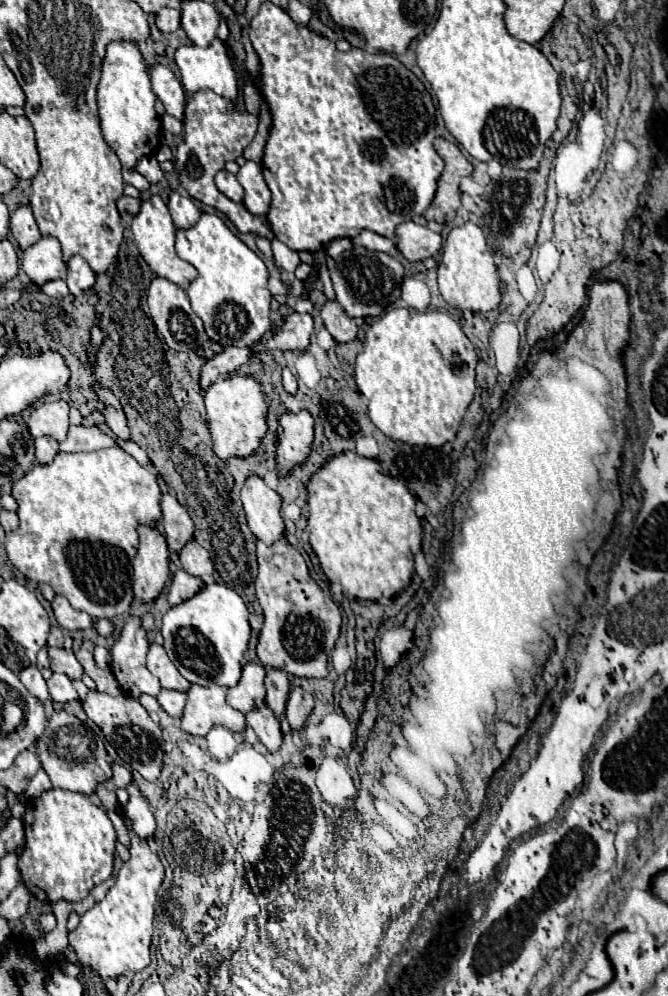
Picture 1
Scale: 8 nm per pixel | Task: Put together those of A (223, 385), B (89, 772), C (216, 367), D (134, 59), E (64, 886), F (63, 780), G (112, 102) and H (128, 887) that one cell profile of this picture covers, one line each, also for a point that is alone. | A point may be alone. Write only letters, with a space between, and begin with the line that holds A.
A
B F
C
D G
E
H

